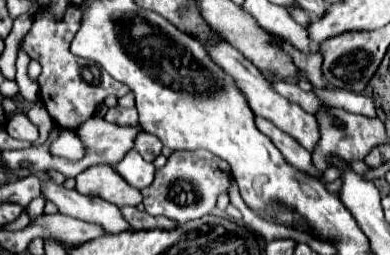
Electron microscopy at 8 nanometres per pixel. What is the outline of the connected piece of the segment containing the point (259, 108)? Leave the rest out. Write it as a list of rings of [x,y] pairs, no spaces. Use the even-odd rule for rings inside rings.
[[[217,41],[215,45],[213,45],[213,43],[203,43],[203,45],[205,45],[209,57],[211,57],[229,77],[233,77],[237,89],[243,93],[243,97],[247,99],[247,103],[249,103],[249,107],[253,109],[255,115],[261,115],[261,117],[269,119],[271,123],[275,123],[281,131],[285,131],[285,133],[291,135],[295,141],[299,141],[309,153],[315,151],[315,145],[317,145],[321,133],[319,133],[319,121],[317,121],[311,113],[305,113],[299,105],[291,103],[291,101],[285,99],[283,95],[279,95],[279,93],[273,89],[273,81],[267,79],[249,59],[245,59],[245,57],[243,57],[235,47],[231,47],[227,41]]]

